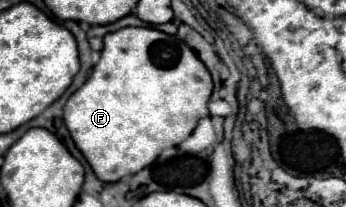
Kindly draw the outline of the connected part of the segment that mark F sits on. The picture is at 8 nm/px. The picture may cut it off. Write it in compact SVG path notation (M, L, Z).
M123 27L123 29L119 29L119 31L115 31L115 33L107 33L107 35L103 37L101 59L99 59L99 63L93 67L93 73L91 73L91 77L83 83L83 87L77 89L77 91L69 97L69 101L67 101L67 105L65 105L65 117L63 117L63 121L65 121L67 129L69 129L69 133L71 133L73 141L75 141L75 145L79 147L79 151L85 155L85 159L87 159L89 165L91 165L91 169L95 171L95 175L97 175L101 181L113 183L113 181L119 181L119 179L125 177L125 175L137 173L137 171L141 171L143 167L151 165L151 163L159 157L159 153L161 153L165 147L175 147L175 145L179 145L183 139L187 139L187 137L191 135L191 131L195 129L197 121L199 121L201 117L207 117L207 115L209 115L209 111L207 111L207 101L209 101L209 97L211 97L211 91L213 91L213 79L211 79L207 67L201 63L201 59L195 55L195 51L193 51L185 41L181 41L181 39L175 37L175 35L167 35L167 33L163 33L163 31L155 29L155 27Z

